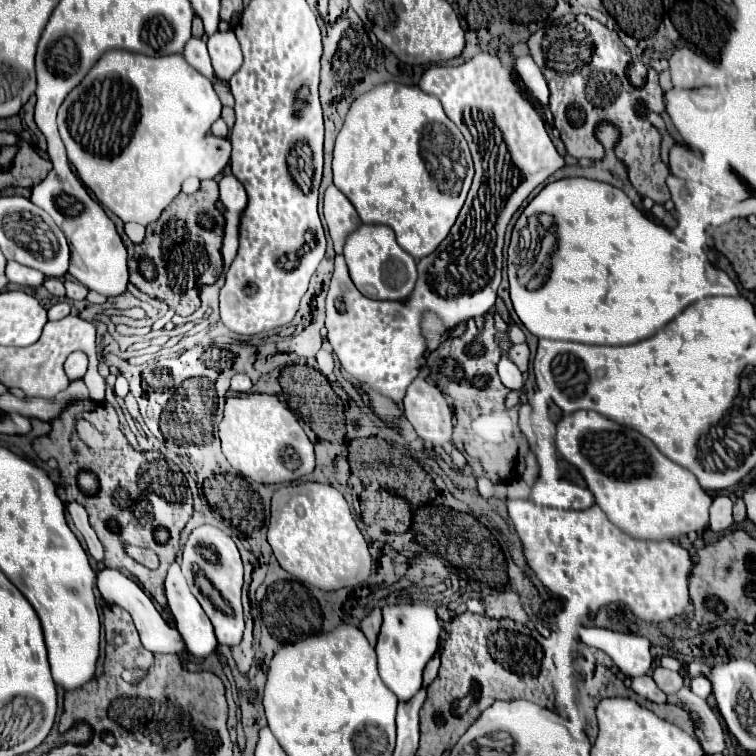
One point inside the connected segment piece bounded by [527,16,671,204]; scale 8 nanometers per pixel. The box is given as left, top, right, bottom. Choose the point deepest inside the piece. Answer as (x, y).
(581, 74)

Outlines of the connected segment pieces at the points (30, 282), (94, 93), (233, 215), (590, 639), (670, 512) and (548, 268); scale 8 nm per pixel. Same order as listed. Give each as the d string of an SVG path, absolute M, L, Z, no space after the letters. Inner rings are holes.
M7 262L7 268L5 268L5 274L9 278L9 282L13 284L21 284L21 286L31 286L31 288L37 288L43 284L45 276L33 268L27 268L19 262Z
M109 50L65 98L57 114L57 126L67 148L67 158L75 166L79 180L123 222L147 226L155 222L165 206L181 192L185 178L215 178L229 164L229 140L211 134L211 124L219 116L221 102L211 82L189 66L183 54L151 58L127 50Z
M225 174L219 180L219 200L225 206L225 238L223 238L223 260L225 268L233 262L237 248L239 248L239 224L241 224L241 214L247 206L247 194L243 184L233 176Z
M579 628L579 638L585 644L609 654L620 671L630 678L643 676L651 671L654 658L647 638L641 640L638 634L613 632L605 628Z
M573 412L559 420L557 428L557 450L559 454L573 464L585 478L589 490L597 498L597 506L605 510L609 520L617 524L623 532L631 534L639 540L677 540L681 534L689 532L705 532L709 526L709 506L711 496L697 484L697 478L689 472L671 462L667 456L663 456L651 440L641 436L635 430L629 430L617 422L611 422L597 412Z
M563 178L557 182L547 184L531 202L529 206L521 212L523 216L517 220L513 234L511 234L511 244L509 244L509 284L511 284L511 300L513 300L513 308L519 316L519 320L523 322L523 326L537 338L549 338L549 340L569 340L569 342L581 342L581 344L633 344L637 340L643 340L647 336L651 336L657 328L665 326L669 320L673 320L677 314L681 314L689 304L707 298L707 296L739 296L739 288L733 284L733 280L717 268L717 282L713 282L707 274L707 256L691 256L689 252L683 252L685 246L681 240L677 240L665 226L649 220L641 210L635 208L635 204L629 200L629 196L605 182L597 182L597 180L589 180L589 178ZM533 218L551 220L551 234L549 230L539 234L537 230L533 232Z

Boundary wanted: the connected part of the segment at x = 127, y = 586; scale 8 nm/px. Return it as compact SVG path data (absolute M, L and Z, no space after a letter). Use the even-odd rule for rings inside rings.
M117 570L117 574L109 574L109 572L107 572L107 574L103 574L101 594L103 594L105 602L123 606L123 608L133 616L133 622L135 622L137 632L139 632L139 636L141 636L141 642L143 642L143 646L145 646L149 652L171 652L171 654L179 654L179 656L187 654L187 652L185 652L185 644L183 644L179 632L177 632L175 628L171 628L165 620L161 620L161 616L159 616L155 604L151 602L151 598L141 590L141 586L139 586L135 580L123 576L119 570Z

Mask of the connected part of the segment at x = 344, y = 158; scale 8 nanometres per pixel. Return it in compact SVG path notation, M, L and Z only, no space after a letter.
M397 82L379 84L351 104L345 124L337 134L333 154L333 184L351 200L365 224L391 226L397 234L399 246L415 260L431 254L447 238L475 174L463 134L447 132L447 126L427 126L433 122L443 122L439 120L435 106L441 106L441 102L435 96L419 90L419 86L405 86Z

